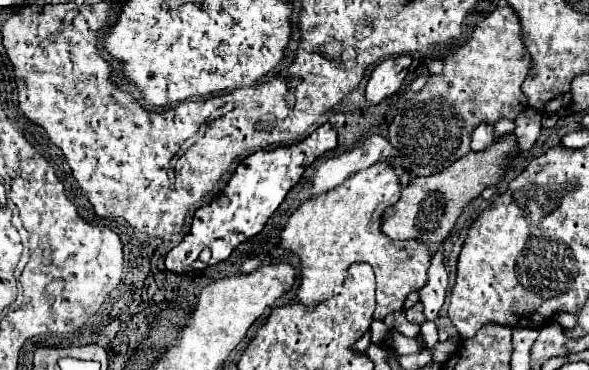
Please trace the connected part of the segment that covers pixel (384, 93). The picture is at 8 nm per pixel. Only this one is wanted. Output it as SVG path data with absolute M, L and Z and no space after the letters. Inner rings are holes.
M400 56L400 58L388 58L384 62L380 62L370 80L368 80L368 86L366 86L366 100L370 104L378 104L382 102L384 98L392 96L400 86L402 86L402 80L406 78L408 74L408 68L410 68L410 56Z

